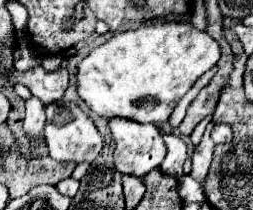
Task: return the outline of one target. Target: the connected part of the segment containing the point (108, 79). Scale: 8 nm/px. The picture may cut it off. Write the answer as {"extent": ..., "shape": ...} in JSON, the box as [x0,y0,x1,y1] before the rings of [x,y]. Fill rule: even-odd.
{"extent":[78,17,220,127],"shape":[[[154,17],[140,27],[116,33],[78,65],[78,93],[102,117],[126,117],[156,127],[168,125],[176,103],[220,59],[220,45],[190,21]]]}

